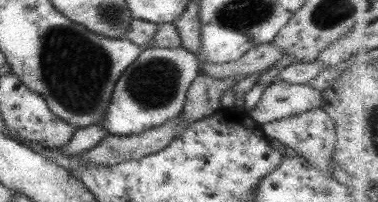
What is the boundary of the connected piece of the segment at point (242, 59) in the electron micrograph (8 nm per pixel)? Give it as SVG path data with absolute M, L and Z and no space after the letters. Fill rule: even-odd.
M265 43L249 50L246 50L231 62L215 64L215 62L205 62L199 60L199 74L205 74L216 79L227 78L228 76L253 74L258 70L271 68L272 62L279 60L283 56L283 51L271 43Z

